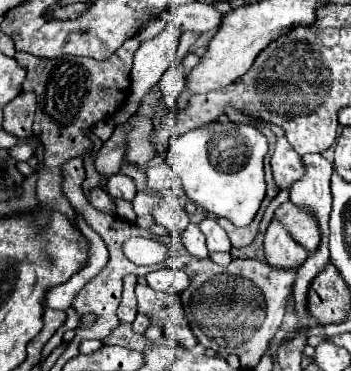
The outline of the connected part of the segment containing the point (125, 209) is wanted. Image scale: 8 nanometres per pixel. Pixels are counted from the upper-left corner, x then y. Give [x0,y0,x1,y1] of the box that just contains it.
[113,199,137,222]

